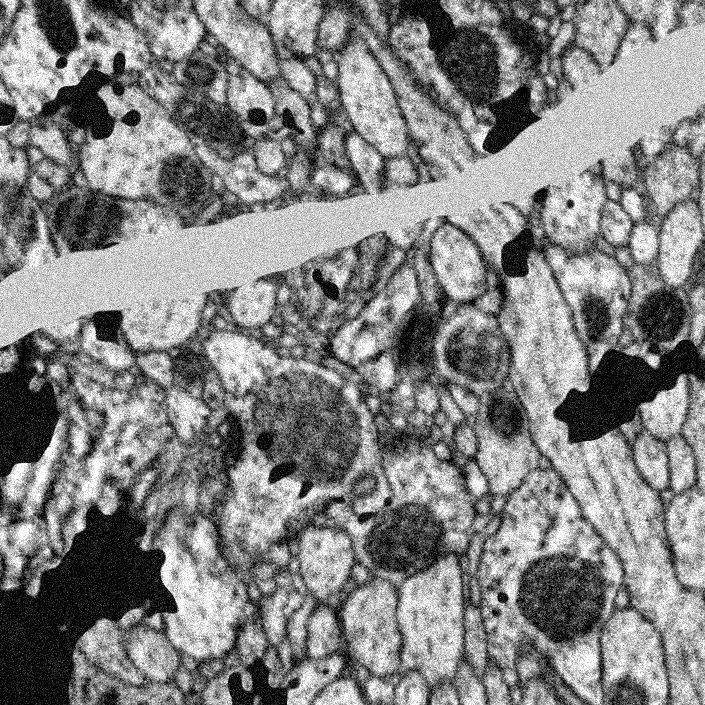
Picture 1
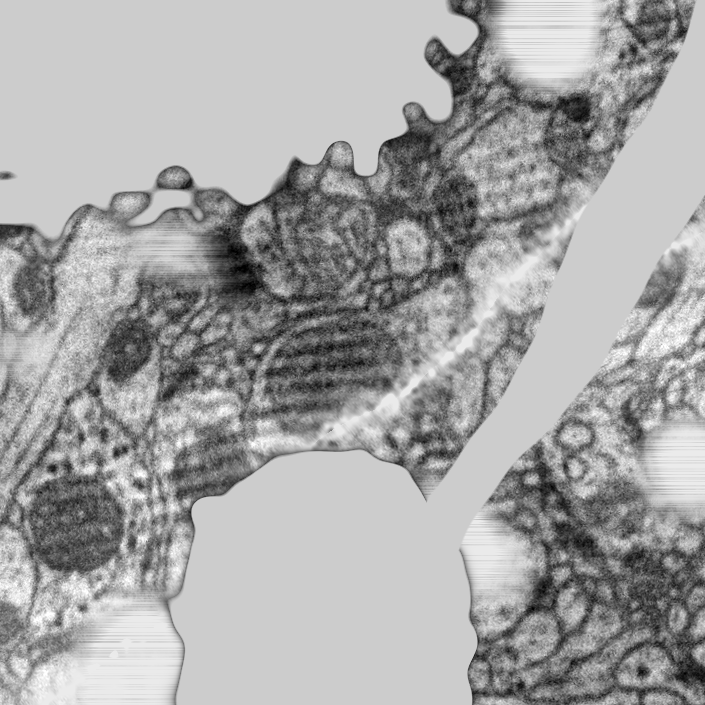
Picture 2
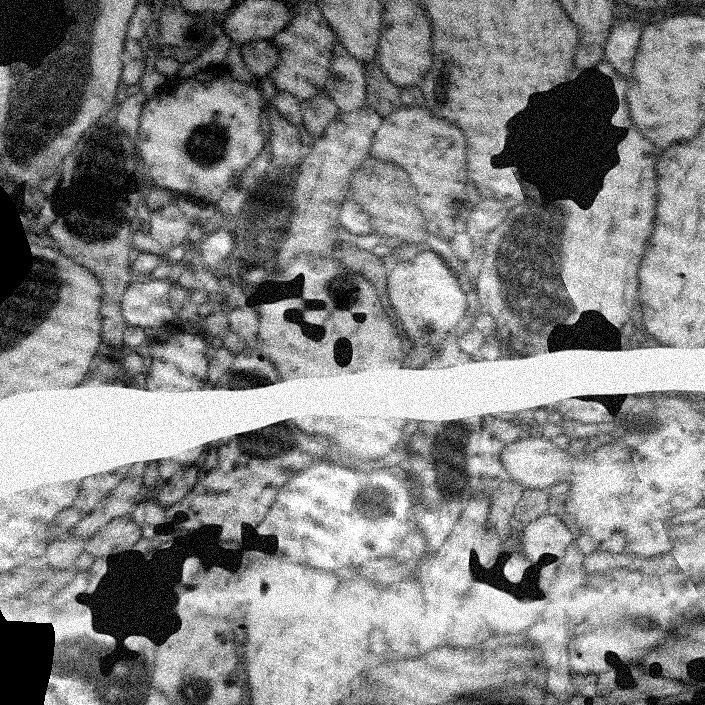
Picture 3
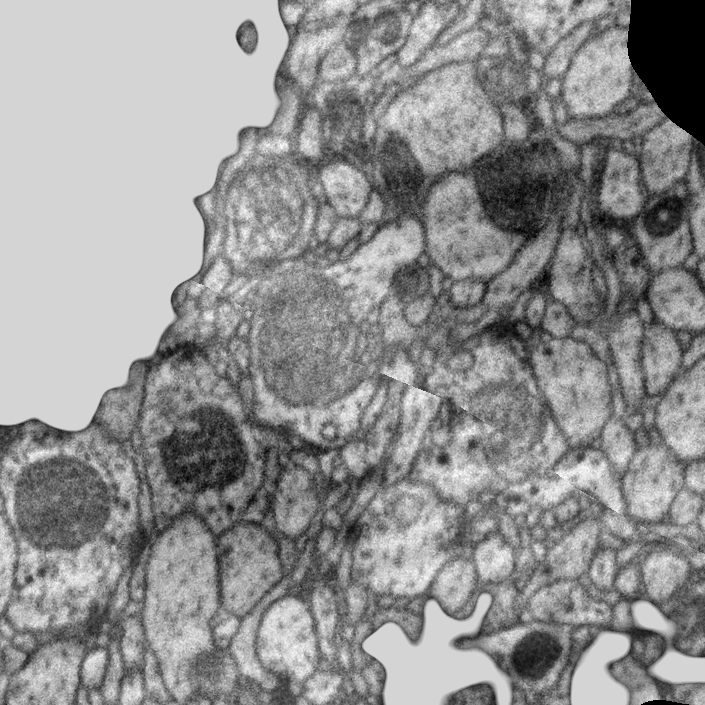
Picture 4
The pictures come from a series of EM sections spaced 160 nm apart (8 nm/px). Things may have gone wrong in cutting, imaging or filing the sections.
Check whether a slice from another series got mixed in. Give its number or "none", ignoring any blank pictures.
3

